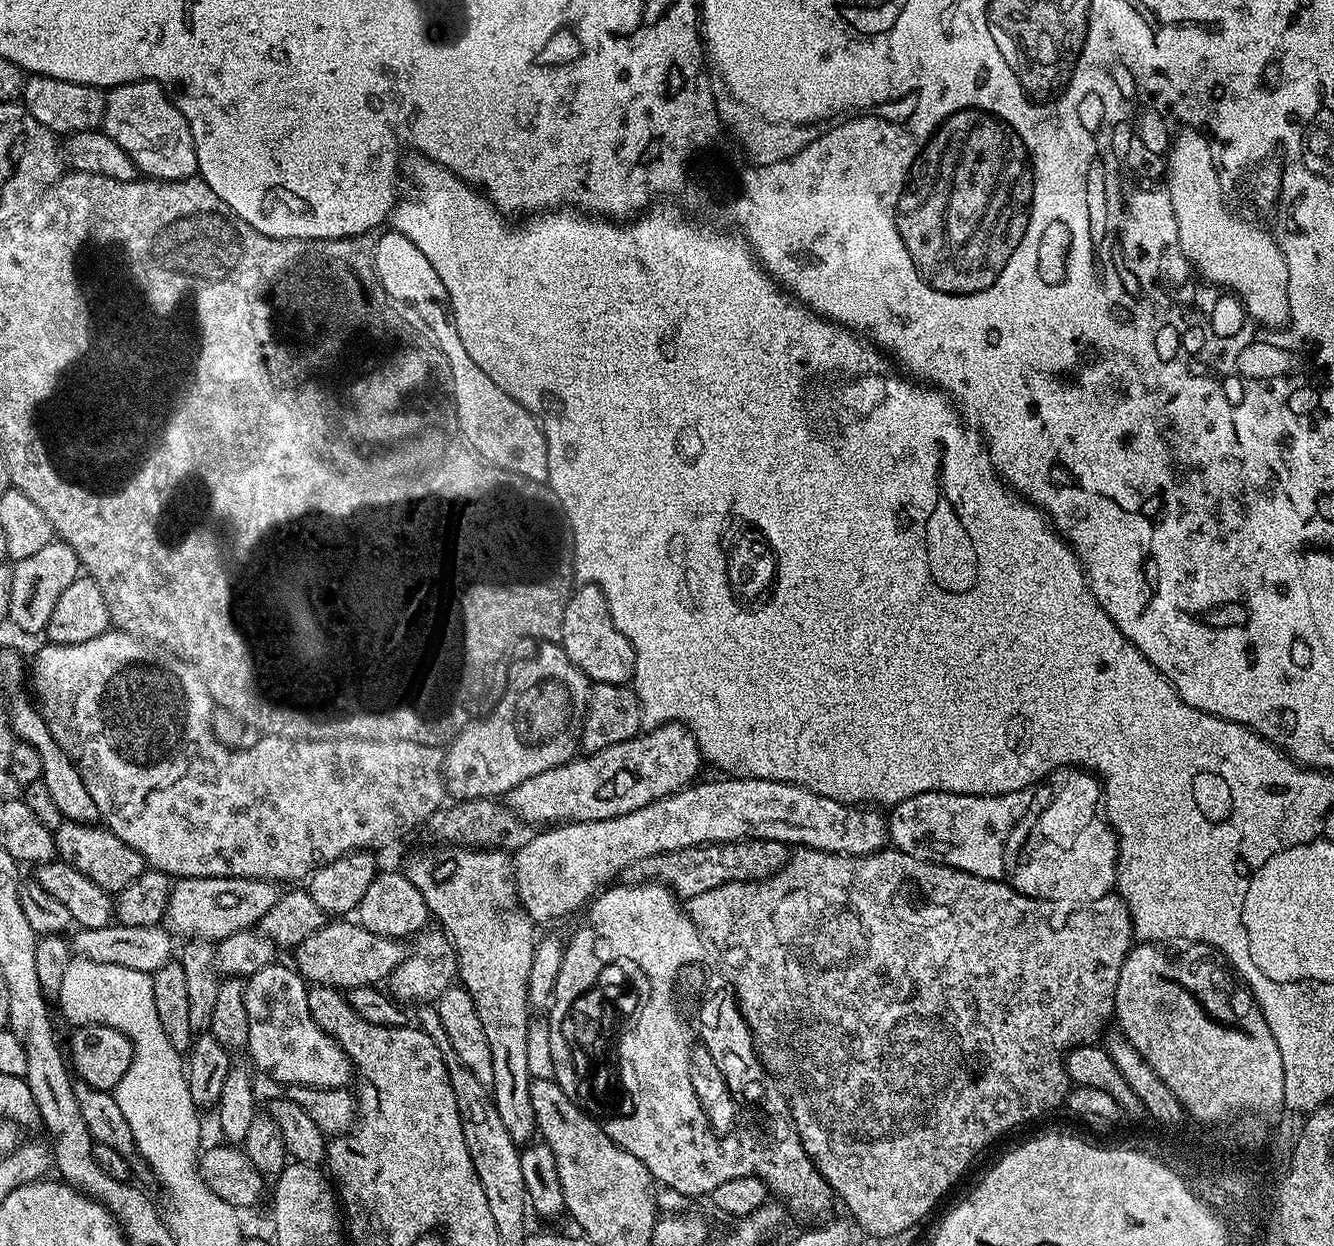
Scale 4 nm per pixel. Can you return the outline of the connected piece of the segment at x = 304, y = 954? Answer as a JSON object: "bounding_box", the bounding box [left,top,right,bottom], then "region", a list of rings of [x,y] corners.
{"bounding_box":[294,918,406,990],"region":[[[336,918],[325,923],[322,930],[310,934],[310,938],[306,938],[294,949],[294,956],[296,956],[294,967],[304,977],[305,981],[312,986],[324,984],[328,988],[347,990],[354,986],[379,985],[380,980],[387,981],[393,970],[404,961],[406,955],[404,946],[401,941],[393,940],[391,936],[379,936],[370,930],[366,930],[359,922],[353,922],[348,918]]]}

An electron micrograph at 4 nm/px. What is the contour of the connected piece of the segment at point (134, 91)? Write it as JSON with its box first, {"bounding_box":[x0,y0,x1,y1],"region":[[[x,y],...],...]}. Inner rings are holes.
{"bounding_box":[102,80,197,180],"region":[[[135,80],[111,89],[106,96],[102,130],[114,138],[114,142],[118,142],[126,154],[130,154],[145,177],[154,180],[187,180],[197,175],[192,131],[163,84],[156,84],[152,80]]]}

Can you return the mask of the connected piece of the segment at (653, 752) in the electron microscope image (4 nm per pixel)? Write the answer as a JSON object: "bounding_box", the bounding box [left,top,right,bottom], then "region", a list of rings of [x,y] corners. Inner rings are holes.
{"bounding_box":[506,724,700,826],"region":[[[661,724],[626,742],[581,755],[562,766],[542,770],[542,774],[534,774],[534,778],[526,778],[526,782],[506,793],[506,803],[533,826],[625,816],[689,787],[699,777],[696,775],[700,764],[700,747],[692,731],[685,724]]]}

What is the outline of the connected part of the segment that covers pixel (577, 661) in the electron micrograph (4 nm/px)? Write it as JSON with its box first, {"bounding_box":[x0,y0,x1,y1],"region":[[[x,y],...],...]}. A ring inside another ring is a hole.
{"bounding_box":[558,583,636,685],"region":[[[581,583],[569,595],[562,618],[562,638],[558,643],[570,662],[587,674],[589,681],[623,685],[631,681],[636,661],[634,646],[620,633],[618,626],[614,626],[606,598],[596,584]]]}

